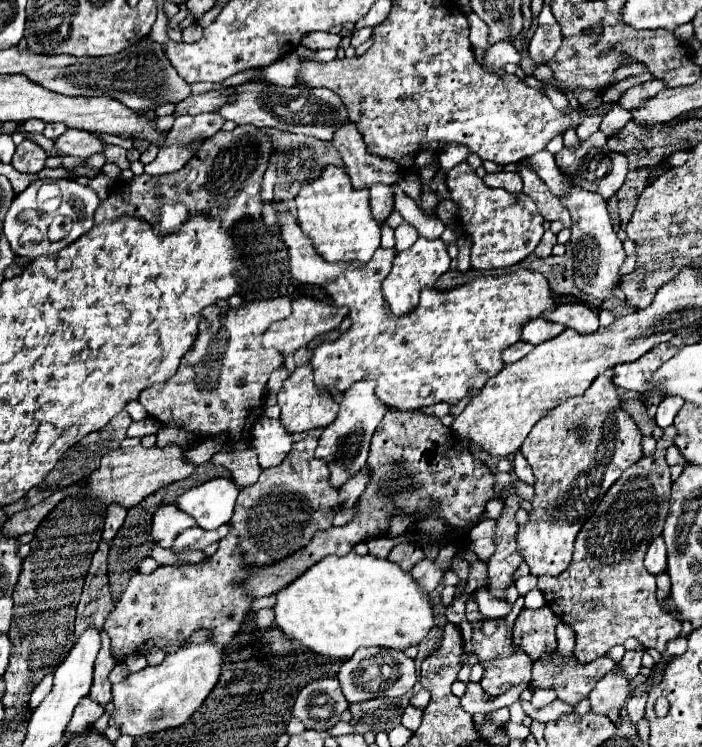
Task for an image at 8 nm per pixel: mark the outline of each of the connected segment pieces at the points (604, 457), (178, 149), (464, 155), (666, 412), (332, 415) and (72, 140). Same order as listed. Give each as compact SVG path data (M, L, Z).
M612 371L602 373L588 387L584 397L570 401L570 409L552 409L542 421L534 425L522 445L522 455L528 459L534 471L534 499L526 525L518 527L516 543L530 567L532 575L560 575L568 569L574 551L574 539L586 519L598 509L600 499L612 487L612 483L642 457L642 435L634 419L622 409L622 401L612 383Z
M200 113L196 117L182 115L176 117L174 127L168 135L168 145L160 147L158 157L144 169L148 175L166 175L182 169L194 157L194 141L202 137L212 137L224 125L220 113Z
M452 143L448 149L444 149L444 151L440 153L440 165L442 165L444 171L450 171L456 163L466 161L470 153L472 153L472 151L468 151L468 147L460 147L458 143Z
M666 397L660 405L658 405L658 413L656 413L656 423L658 423L658 427L668 427L668 425L672 425L672 421L674 421L674 417L678 415L678 411L682 409L682 405L684 405L684 399L680 399L680 397Z
M310 363L296 367L296 371L286 379L284 387L278 393L278 405L282 409L280 421L288 433L304 433L310 429L328 427L336 419L336 413L338 413L338 403L332 397L332 393L316 387Z
M68 129L64 135L56 139L56 149L60 155L74 155L74 157L90 157L104 151L104 141L88 131Z

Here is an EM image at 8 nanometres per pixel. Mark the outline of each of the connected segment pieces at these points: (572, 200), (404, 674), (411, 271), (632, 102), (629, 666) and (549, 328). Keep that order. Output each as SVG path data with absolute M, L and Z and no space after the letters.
M562 171L562 173L566 175L566 179L570 183L568 193L562 195L560 201L570 211L570 217L572 217L570 245L572 245L572 255L576 255L576 259L574 259L576 287L594 299L606 301L606 299L614 297L614 287L620 281L618 269L626 259L626 253L622 249L622 241L618 239L618 235L612 229L606 201L598 193L590 193L590 191L584 191L582 187L576 187L572 183L572 177L566 171Z
M370 647L370 649L358 649L356 655L342 663L338 673L340 689L348 703L358 701L370 701L376 697L402 697L408 693L416 683L416 669L414 661L404 655L404 651L396 649L382 649L382 647Z
M418 237L418 241L410 249L400 251L394 259L390 275L384 279L384 285L382 285L384 297L390 303L392 313L400 317L400 315L406 315L408 311L414 311L420 299L420 291L424 287L436 287L436 281L440 279L440 275L444 275L448 269L450 269L450 257L446 251L446 243L442 239L430 241L430 239Z
M648 81L648 83L642 83L642 85L638 85L638 87L632 87L632 89L628 89L622 97L620 97L620 101L618 101L618 105L620 107L624 107L624 109L632 109L632 107L638 107L640 103L646 103L646 99L650 97L654 97L656 93L660 93L662 89L664 89L666 85L662 83L662 81Z
M644 647L632 649L632 651L626 651L624 659L620 661L620 667L622 667L622 671L628 675L628 679L634 679L634 677L640 673L642 655L644 655Z
M532 319L530 323L524 325L524 331L522 331L522 339L532 343L532 345L540 345L548 339L554 339L556 335L560 335L566 327L560 325L560 323L550 323L546 319Z

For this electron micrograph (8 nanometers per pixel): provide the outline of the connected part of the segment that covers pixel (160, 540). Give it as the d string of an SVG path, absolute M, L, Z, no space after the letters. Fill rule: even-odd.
M164 505L154 513L152 539L156 541L156 545L170 549L176 535L180 535L184 529L190 529L196 525L198 523L190 515L184 515L184 511L180 511L176 505Z

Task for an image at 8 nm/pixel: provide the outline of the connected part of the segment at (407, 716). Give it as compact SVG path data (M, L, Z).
M408 705L408 707L404 709L404 715L402 715L402 725L404 725L406 729L414 731L414 729L420 725L420 719L422 719L422 711L416 709L416 707L412 707L412 705Z

